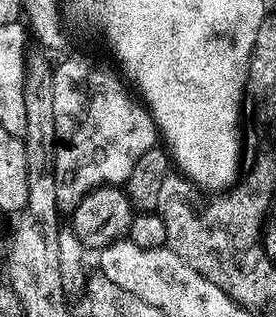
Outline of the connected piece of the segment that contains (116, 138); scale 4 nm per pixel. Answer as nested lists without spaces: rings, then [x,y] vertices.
[[[63,57],[62,63],[53,67],[53,111],[58,110],[55,126],[62,126],[54,147],[55,200],[62,212],[73,211],[84,195],[96,188],[121,187],[136,168],[136,160],[155,149],[158,138],[148,110],[137,101],[130,102],[108,75],[72,57]]]

